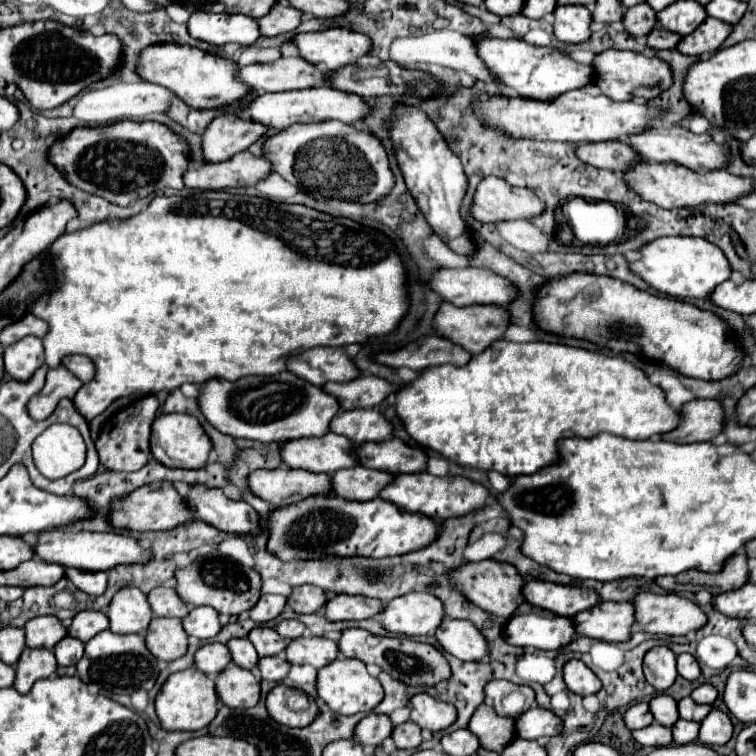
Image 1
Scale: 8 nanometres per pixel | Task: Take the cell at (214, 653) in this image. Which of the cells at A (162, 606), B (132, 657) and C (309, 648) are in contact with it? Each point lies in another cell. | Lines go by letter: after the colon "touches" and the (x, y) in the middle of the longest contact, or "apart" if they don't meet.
A: apart
B: apart
C: apart

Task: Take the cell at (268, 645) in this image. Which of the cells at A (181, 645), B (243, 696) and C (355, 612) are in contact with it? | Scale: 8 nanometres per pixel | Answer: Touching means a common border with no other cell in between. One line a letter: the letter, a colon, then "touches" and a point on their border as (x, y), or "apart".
A: apart
B: apart
C: apart

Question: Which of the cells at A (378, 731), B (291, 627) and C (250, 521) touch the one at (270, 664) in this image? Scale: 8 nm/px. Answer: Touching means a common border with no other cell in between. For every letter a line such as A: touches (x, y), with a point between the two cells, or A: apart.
A: apart
B: apart
C: apart

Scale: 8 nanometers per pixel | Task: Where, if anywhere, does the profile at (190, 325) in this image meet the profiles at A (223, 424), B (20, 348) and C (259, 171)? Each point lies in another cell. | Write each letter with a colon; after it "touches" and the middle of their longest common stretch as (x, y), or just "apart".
A: touches (244, 376)
B: touches (44, 350)
C: touches (214, 190)

